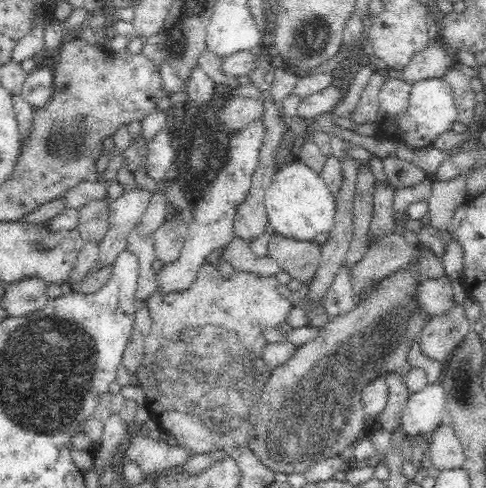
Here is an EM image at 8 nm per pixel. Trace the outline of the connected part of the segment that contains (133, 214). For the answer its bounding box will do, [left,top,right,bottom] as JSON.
[91,188,151,272]

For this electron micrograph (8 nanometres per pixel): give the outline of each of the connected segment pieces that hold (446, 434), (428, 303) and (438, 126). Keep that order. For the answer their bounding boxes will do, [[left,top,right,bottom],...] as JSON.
[[427,424,465,470],[414,276,454,317],[393,78,457,151]]

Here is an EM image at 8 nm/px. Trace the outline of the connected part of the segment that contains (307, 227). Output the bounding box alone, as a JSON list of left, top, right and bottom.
[264,161,335,246]

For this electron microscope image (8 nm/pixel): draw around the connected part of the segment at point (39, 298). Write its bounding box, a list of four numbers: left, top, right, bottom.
[3,278,49,316]

